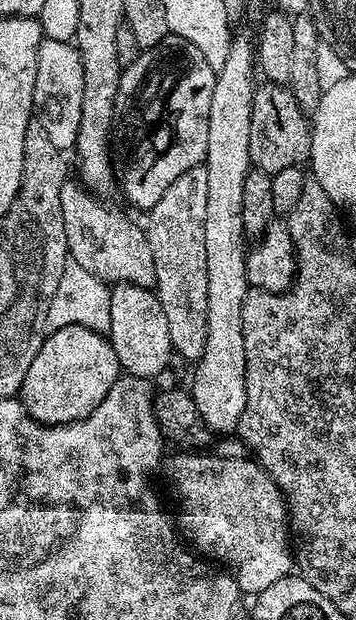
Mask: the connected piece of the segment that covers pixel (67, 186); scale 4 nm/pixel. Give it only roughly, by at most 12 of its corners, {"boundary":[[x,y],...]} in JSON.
{"boundary":[[76,180],[59,191],[69,257],[153,289],[146,230]]}

